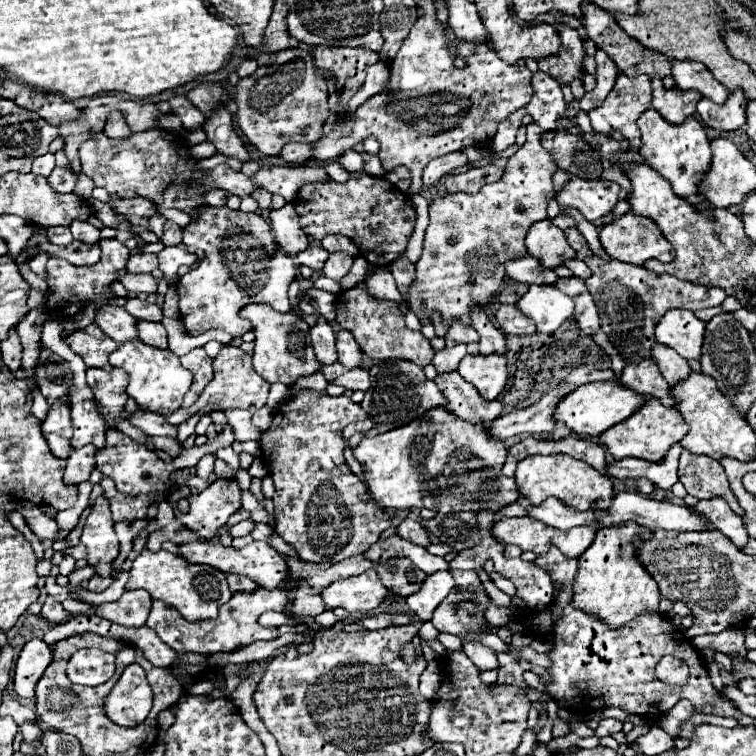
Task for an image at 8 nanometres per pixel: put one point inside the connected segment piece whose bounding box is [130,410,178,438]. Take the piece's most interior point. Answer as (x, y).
(153, 424)

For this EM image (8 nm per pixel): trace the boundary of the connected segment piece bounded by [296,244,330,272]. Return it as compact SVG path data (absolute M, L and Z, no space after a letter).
M314 244L314 246L310 246L308 250L304 250L302 254L298 254L296 258L298 258L298 262L300 262L302 266L308 266L308 268L312 268L314 272L318 272L318 270L322 270L322 266L324 266L324 262L326 262L328 256L330 256L328 250L324 250L320 244Z

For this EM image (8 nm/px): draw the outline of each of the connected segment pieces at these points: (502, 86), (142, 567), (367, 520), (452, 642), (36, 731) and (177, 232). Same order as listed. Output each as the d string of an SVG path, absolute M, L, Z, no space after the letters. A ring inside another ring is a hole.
M426 10L424 16L418 18L416 24L412 26L410 34L402 42L398 56L390 64L389 85L393 85L396 90L372 96L370 100L366 100L364 106L358 108L360 114L356 114L346 124L338 124L330 134L314 142L312 160L322 162L338 158L344 150L354 148L360 140L372 136L380 142L380 156L390 156L390 158L380 158L384 164L392 162L392 168L406 166L412 172L412 186L408 194L414 196L422 188L422 170L430 160L462 150L464 146L490 144L498 124L508 114L530 102L532 72L526 68L524 62L518 62L514 66L502 62L494 54L494 50L486 48L486 44L460 42L458 52L462 58L468 60L468 66L464 70L454 66L454 58L450 48L446 46L446 34L442 30L442 24L438 24L434 12ZM422 94L458 94L458 102L466 106L466 110L462 110L462 122L454 122L454 126L442 126L442 130L430 130L430 134L426 134L422 118L414 118L414 114L410 114L410 98L422 98Z
M144 548L142 554L134 560L130 578L124 586L124 590L138 588L146 590L152 596L152 600L162 600L174 606L180 612L180 616L186 618L188 622L218 618L218 608L232 598L224 572L216 572L200 564L188 564L184 558L172 556L166 550L150 552L148 548Z
M300 390L296 392L288 402L278 406L278 412L272 420L272 426L262 434L260 444L262 452L266 456L266 464L270 468L276 492L274 492L274 516L276 526L274 532L282 536L302 560L310 562L326 562L334 564L344 558L350 558L354 554L366 552L374 542L378 542L380 534L390 528L390 516L370 502L368 490L362 484L358 476L350 472L350 468L344 462L344 438L342 430L350 422L366 420L368 414L360 408L360 404L354 404L348 396L328 396L326 392L312 392L312 390Z
M440 633L438 640L444 645L447 650L456 651L463 649L462 642L456 635Z
M24 724L24 726L20 726L20 732L22 732L24 740L30 744L36 740L42 740L42 730L36 724Z
M168 220L168 222L164 224L162 242L164 242L166 246L176 246L176 244L180 244L180 242L182 242L182 228L180 228L176 222Z

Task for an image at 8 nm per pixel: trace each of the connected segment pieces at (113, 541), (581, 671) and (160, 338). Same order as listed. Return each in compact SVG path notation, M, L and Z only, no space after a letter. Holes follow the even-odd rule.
M106 496L96 498L96 504L86 518L80 542L88 548L88 564L98 576L112 576L112 562L120 554L120 542L114 532L114 520Z
M552 546L546 554L542 554L536 560L536 564L542 566L552 576L552 582L562 588L554 598L554 602L536 614L540 618L538 636L544 638L550 636L554 644L554 650L548 654L554 662L552 668L548 668L554 676L554 682L546 686L550 696L562 708L572 712L582 712L582 706L590 706L594 710L616 706L628 710L630 714L638 714L642 718L658 718L664 716L678 700L686 698L692 702L693 707L704 708L706 714L734 716L740 720L740 724L752 724L750 716L744 716L740 710L732 706L732 702L716 696L718 692L712 686L704 664L700 662L696 648L680 630L674 630L674 626L666 628L664 616L640 614L626 626L618 630L610 630L598 618L592 618L590 614L576 610L570 604L572 582L578 570L576 558L566 558L560 554L560 550L556 550L556 546ZM666 654L678 656L690 666L690 680L686 682L686 686L666 686L658 682L654 668L660 662L660 658ZM656 702L660 702L660 708L656 708L658 706Z
M138 322L138 332L140 332L140 340L146 342L148 346L166 350L168 348L168 340L166 340L166 330L162 324L158 322Z

